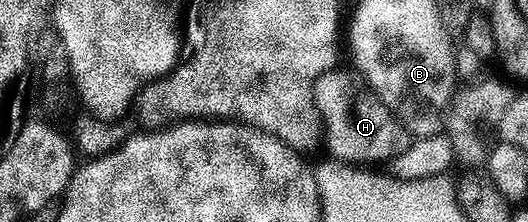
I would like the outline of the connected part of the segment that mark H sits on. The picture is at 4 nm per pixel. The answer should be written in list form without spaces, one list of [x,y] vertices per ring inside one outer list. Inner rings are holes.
[[[331,68],[316,77],[312,95],[320,113],[322,142],[333,159],[349,164],[388,164],[392,158],[405,152],[410,143],[408,129],[369,92],[351,73]]]

